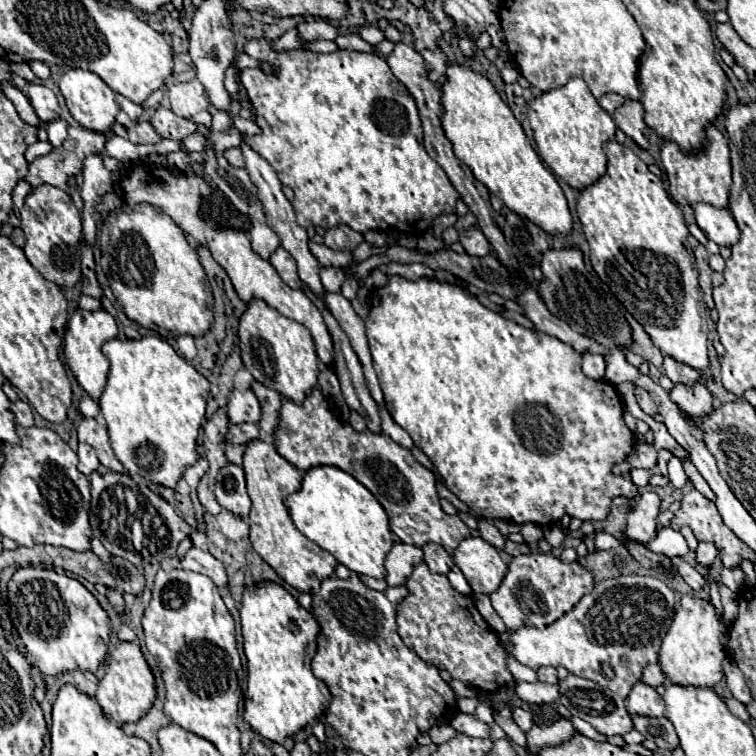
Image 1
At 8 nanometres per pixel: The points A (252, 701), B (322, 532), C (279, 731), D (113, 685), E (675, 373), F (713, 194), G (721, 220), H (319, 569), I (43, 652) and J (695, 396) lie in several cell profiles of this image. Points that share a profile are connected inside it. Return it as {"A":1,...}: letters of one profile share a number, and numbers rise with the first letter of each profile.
{"A":1,"B":2,"C":1,"D":3,"E":4,"F":5,"G":6,"H":7,"I":8,"J":9}

